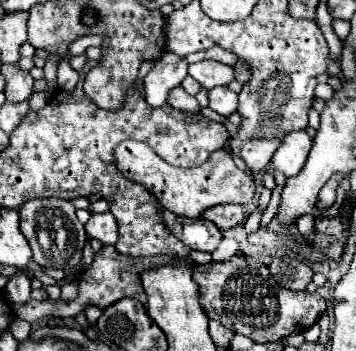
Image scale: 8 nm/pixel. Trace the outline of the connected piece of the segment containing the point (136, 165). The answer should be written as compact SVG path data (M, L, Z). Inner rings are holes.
M123 141L113 149L113 159L117 163L117 169L129 179L135 181L147 189L159 199L159 203L181 217L197 219L201 213L213 205L219 203L237 203L245 205L255 195L255 181L251 175L241 171L231 155L225 149L215 151L203 165L193 169L181 169L165 163L147 143L141 141ZM117 157L117 159L115 159Z

